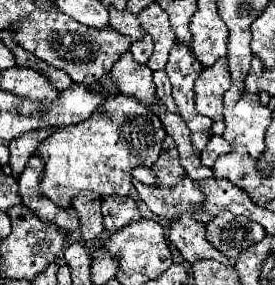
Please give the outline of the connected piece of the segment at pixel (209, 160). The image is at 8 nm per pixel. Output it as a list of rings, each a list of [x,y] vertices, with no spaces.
[[[212,136],[212,140],[210,140],[210,142],[206,144],[206,148],[202,150],[200,160],[202,160],[204,166],[214,166],[216,158],[218,158],[220,154],[226,154],[226,152],[230,152],[230,144],[228,144],[222,136]]]

